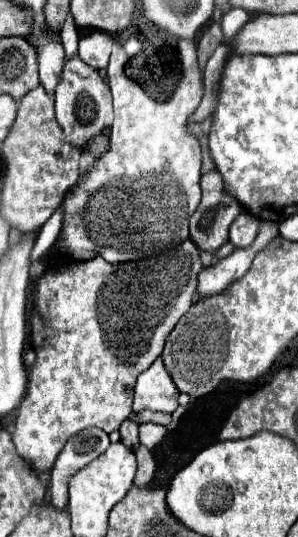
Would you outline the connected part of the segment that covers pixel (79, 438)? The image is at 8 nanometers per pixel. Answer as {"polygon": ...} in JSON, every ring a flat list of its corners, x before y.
{"polygon":[[96,427,76,433,66,443,66,447,56,459,56,465,52,469,52,483,50,483,50,497,58,509,68,505,70,477,76,475,76,471,84,469,88,463,92,463,100,453,104,453,108,445,110,445,108,435]]}

